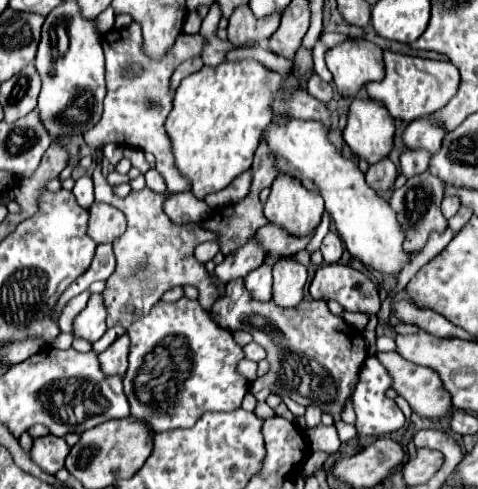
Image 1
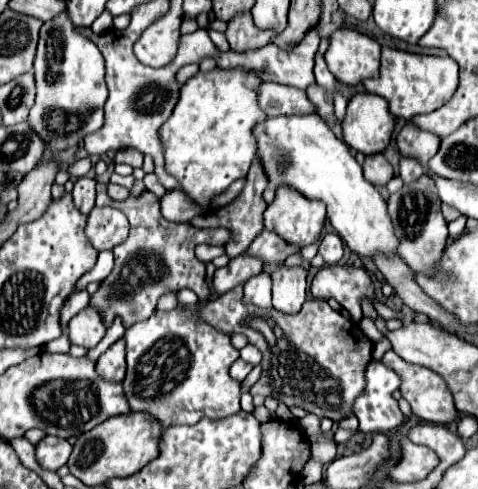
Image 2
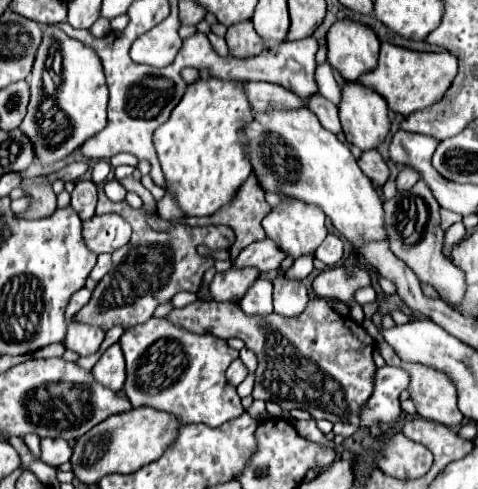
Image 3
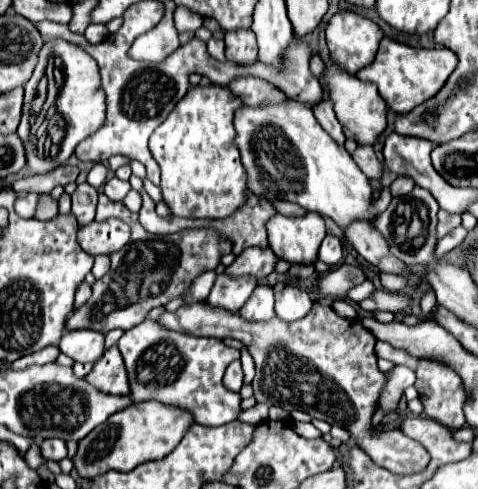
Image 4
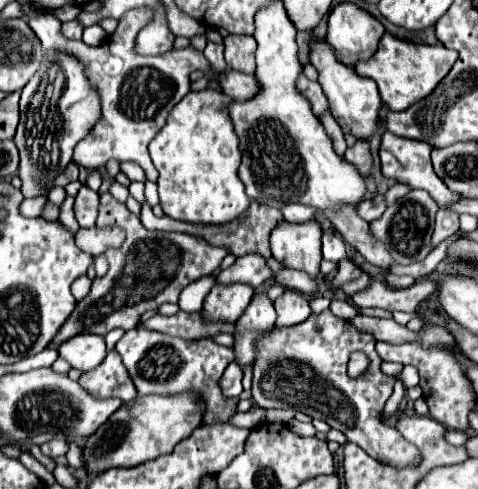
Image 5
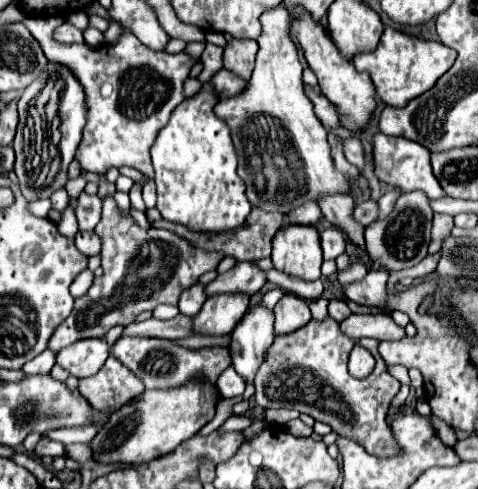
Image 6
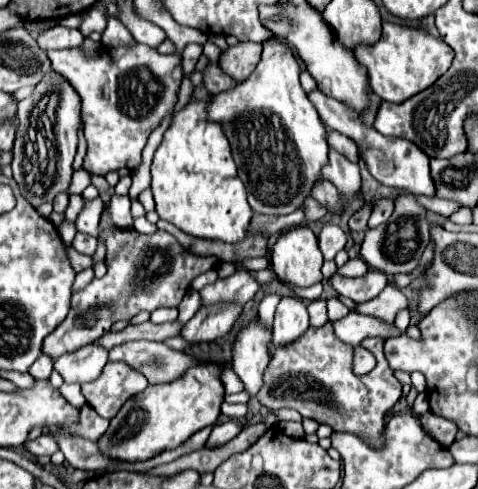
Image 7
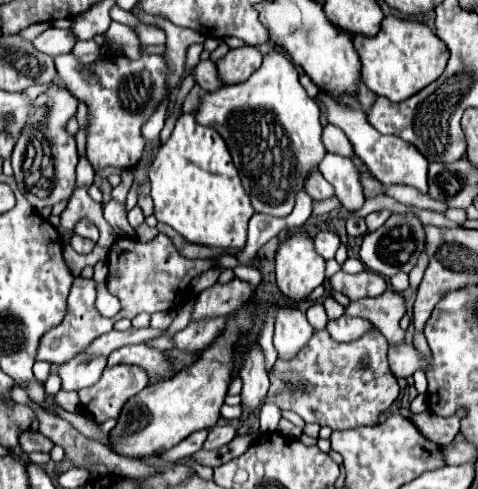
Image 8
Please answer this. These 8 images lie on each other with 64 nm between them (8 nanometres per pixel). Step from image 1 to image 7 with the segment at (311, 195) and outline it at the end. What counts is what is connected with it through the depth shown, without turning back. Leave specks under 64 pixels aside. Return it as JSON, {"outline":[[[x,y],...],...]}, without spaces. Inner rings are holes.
{"outline":[[[308,226],[282,232],[272,246],[272,270],[294,286],[312,286],[322,280],[322,252]]]}

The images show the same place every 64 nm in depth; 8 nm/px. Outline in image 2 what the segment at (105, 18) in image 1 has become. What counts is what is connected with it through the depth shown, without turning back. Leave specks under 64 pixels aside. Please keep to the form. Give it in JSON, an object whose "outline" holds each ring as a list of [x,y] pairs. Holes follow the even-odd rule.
{"outline":[[[104,10],[104,12],[94,20],[94,24],[92,24],[90,28],[92,28],[94,34],[104,34],[106,30],[110,30],[110,28],[112,28],[112,16],[108,14],[108,10]]]}

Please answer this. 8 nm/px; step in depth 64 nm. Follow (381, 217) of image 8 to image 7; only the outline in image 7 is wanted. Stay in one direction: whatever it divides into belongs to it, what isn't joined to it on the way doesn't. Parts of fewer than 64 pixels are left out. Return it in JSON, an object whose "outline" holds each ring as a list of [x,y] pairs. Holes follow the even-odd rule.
{"outline":[[[388,196],[388,198],[380,198],[380,200],[376,202],[376,206],[374,206],[374,212],[372,212],[372,216],[370,216],[368,226],[370,226],[370,228],[380,226],[382,222],[386,222],[386,220],[390,218],[392,210],[394,210],[394,198],[392,198],[392,196]]]}

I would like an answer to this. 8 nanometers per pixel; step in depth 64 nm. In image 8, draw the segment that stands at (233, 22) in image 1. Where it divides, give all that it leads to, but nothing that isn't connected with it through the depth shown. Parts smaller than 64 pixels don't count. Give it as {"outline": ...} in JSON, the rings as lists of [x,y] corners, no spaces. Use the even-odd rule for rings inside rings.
{"outline":[[[240,46],[222,56],[216,64],[224,84],[236,84],[244,82],[246,78],[250,78],[252,72],[260,68],[262,54],[256,46]]]}

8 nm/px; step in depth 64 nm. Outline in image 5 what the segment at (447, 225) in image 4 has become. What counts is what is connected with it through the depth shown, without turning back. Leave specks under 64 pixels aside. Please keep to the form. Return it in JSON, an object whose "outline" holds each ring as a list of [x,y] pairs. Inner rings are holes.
{"outline":[[[438,210],[436,214],[436,226],[434,226],[434,234],[432,234],[432,246],[438,246],[444,238],[452,236],[454,232],[460,230],[460,222],[458,222],[458,214],[452,210]]]}

